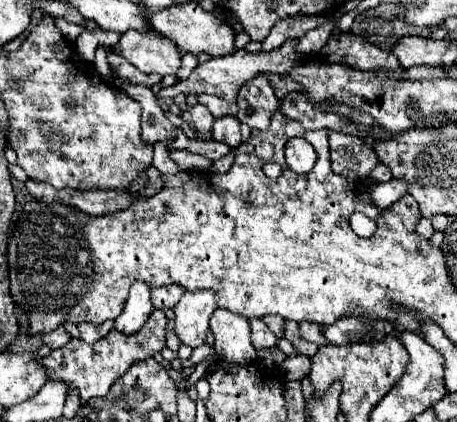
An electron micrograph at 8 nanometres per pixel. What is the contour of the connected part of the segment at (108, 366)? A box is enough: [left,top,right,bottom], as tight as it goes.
[40,309,168,403]

